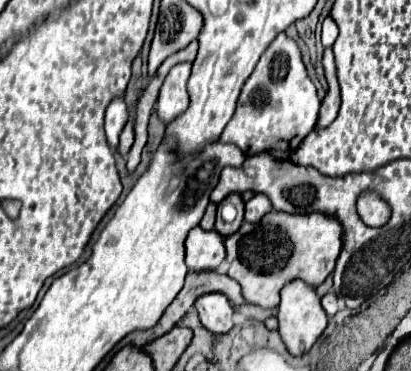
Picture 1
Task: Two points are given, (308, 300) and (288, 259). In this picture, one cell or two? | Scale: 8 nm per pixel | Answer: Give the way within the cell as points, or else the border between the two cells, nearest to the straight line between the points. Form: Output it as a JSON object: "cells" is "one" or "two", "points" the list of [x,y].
{"cells":"two","points":[[275,311],[281,300],[280,292],[287,283],[295,279],[302,279],[306,284],[315,287]]}

